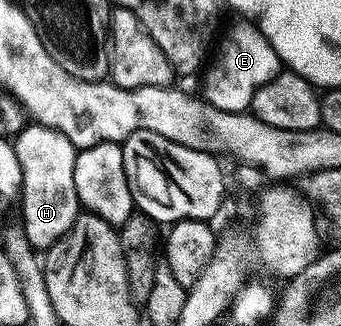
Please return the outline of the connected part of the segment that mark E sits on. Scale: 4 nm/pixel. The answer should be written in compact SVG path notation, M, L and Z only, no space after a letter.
M238 20L238 23L223 36L222 43L220 42L221 38L217 43L217 46L219 45L218 55L216 55L215 58L213 55L213 57L209 59L208 65L201 75L201 77L203 76L202 90L200 89L201 97L224 112L236 112L240 114L249 111L250 101L256 96L256 92L260 88L264 88L264 84L268 84L272 81L283 69L282 61L276 56L276 48L272 48L272 44L268 44L264 32L260 32L258 27L250 20Z

